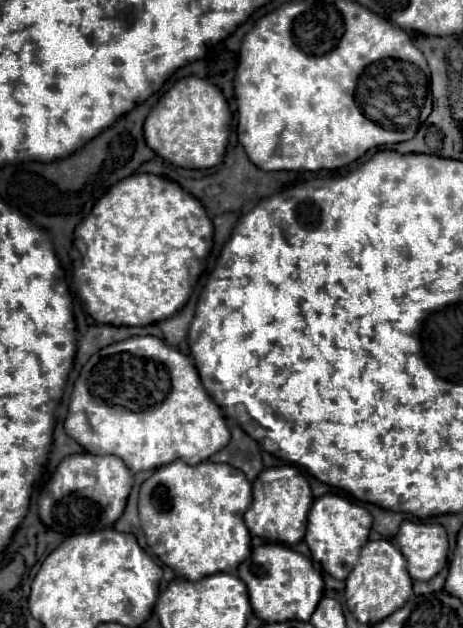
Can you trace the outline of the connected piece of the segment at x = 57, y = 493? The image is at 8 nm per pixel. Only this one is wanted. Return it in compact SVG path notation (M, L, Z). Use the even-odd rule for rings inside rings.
M73 454L67 456L47 484L47 492L39 496L41 522L63 534L85 534L111 528L123 514L127 496L133 486L133 474L117 456Z

